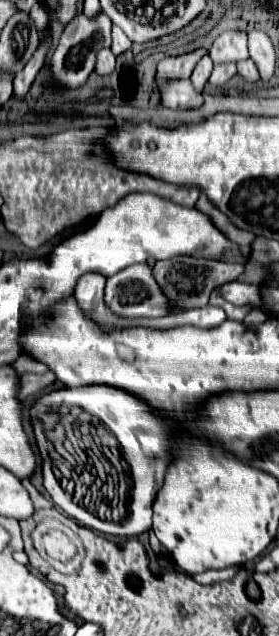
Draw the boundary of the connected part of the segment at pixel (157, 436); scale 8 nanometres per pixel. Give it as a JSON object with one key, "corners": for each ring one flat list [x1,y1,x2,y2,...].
{"corners":[[113,387,59,389,43,395,31,409,39,455,43,459,43,483,51,501,79,525,113,537,137,537,151,529,151,505,161,489,165,467,171,463,169,433,173,423,151,413,141,399,113,391]]}

